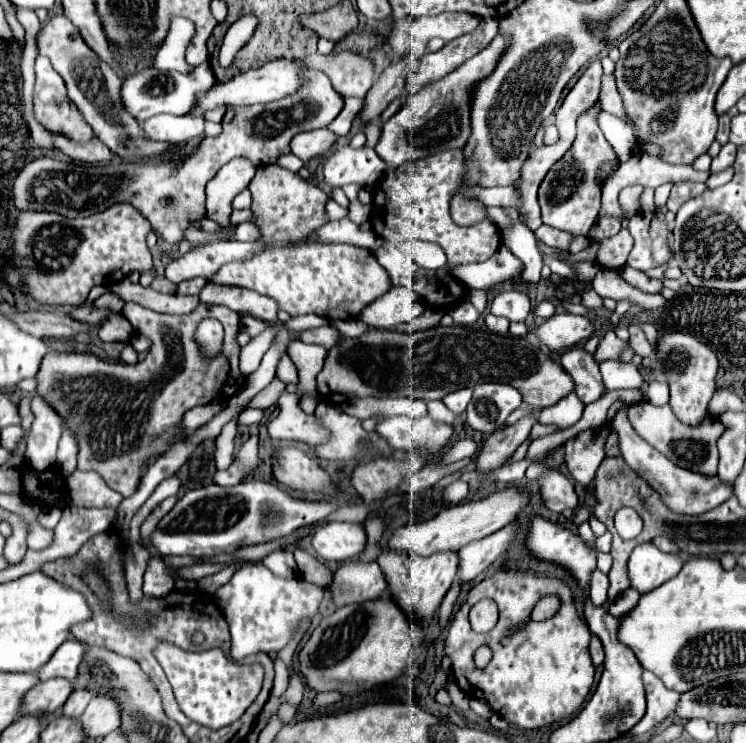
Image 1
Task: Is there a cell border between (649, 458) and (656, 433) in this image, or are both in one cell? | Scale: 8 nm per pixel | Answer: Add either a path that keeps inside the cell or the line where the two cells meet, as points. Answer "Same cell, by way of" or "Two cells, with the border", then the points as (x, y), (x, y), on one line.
Two cells, with the border (628, 406), (627, 415), (633, 429), (651, 447), (657, 449), (669, 461), (683, 469), (688, 469), (707, 477), (717, 476)

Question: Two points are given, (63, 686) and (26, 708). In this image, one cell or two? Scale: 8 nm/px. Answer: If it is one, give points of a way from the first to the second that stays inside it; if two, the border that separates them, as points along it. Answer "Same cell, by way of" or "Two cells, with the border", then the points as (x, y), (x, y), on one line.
Same cell, by way of (43, 694)

